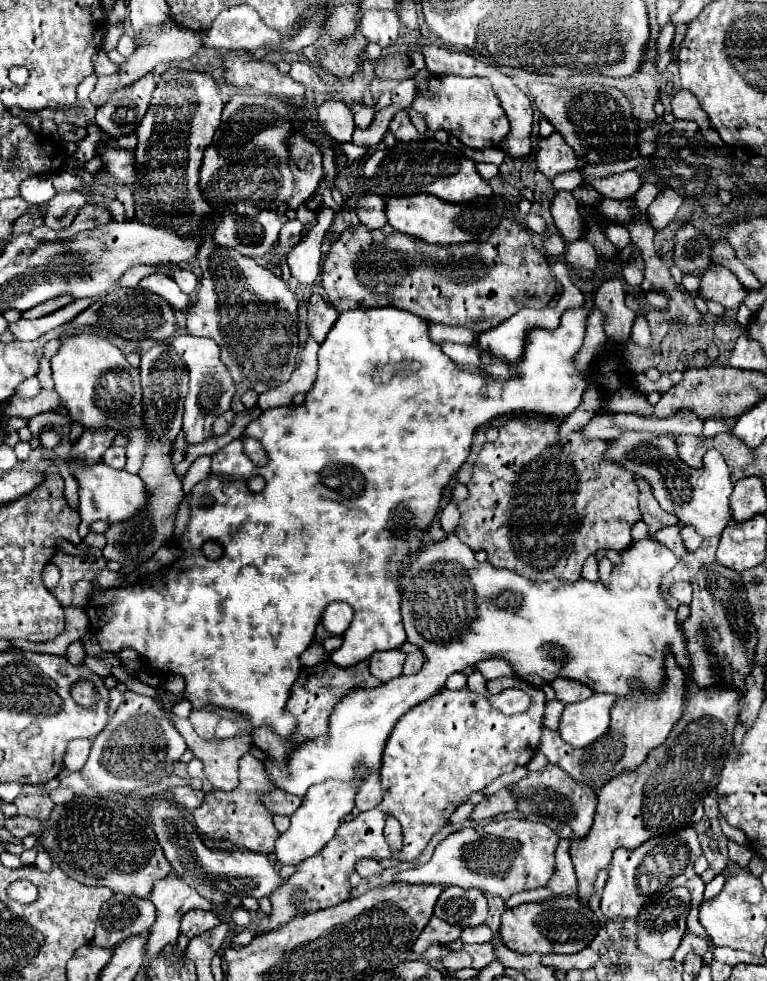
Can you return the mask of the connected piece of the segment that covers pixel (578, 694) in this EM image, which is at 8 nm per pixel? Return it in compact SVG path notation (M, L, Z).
M555 679L553 683L553 689L555 689L555 695L559 701L563 703L573 703L573 701L581 701L581 699L587 699L593 689L585 687L583 683L579 681L573 681L573 679Z

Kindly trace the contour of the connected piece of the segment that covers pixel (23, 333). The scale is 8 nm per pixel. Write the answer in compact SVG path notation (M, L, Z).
M77 299L69 307L63 307L61 311L55 311L51 315L45 315L45 317L33 319L33 321L27 321L27 319L21 317L17 323L9 323L9 331L19 341L33 341L33 339L41 337L43 333L47 333L47 331L51 331L51 329L55 329L63 323L69 323L81 311L85 311L91 303L93 303L91 299Z

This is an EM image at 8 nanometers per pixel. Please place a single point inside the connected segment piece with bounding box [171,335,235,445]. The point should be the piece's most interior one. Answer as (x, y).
(210, 385)

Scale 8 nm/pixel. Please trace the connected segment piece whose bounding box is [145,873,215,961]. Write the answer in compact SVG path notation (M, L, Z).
M169 875L169 879L161 879L161 883L155 883L149 899L155 903L157 907L157 921L153 923L153 927L149 929L149 935L147 935L147 945L145 945L145 959L147 961L153 961L157 959L163 949L167 945L171 947L177 947L177 937L179 937L179 923L181 923L181 917L185 915L185 911L191 911L193 907L197 909L205 909L205 911L211 911L215 905L207 899L201 899L201 895L197 895L197 891L193 891L189 885L185 885L177 875Z

